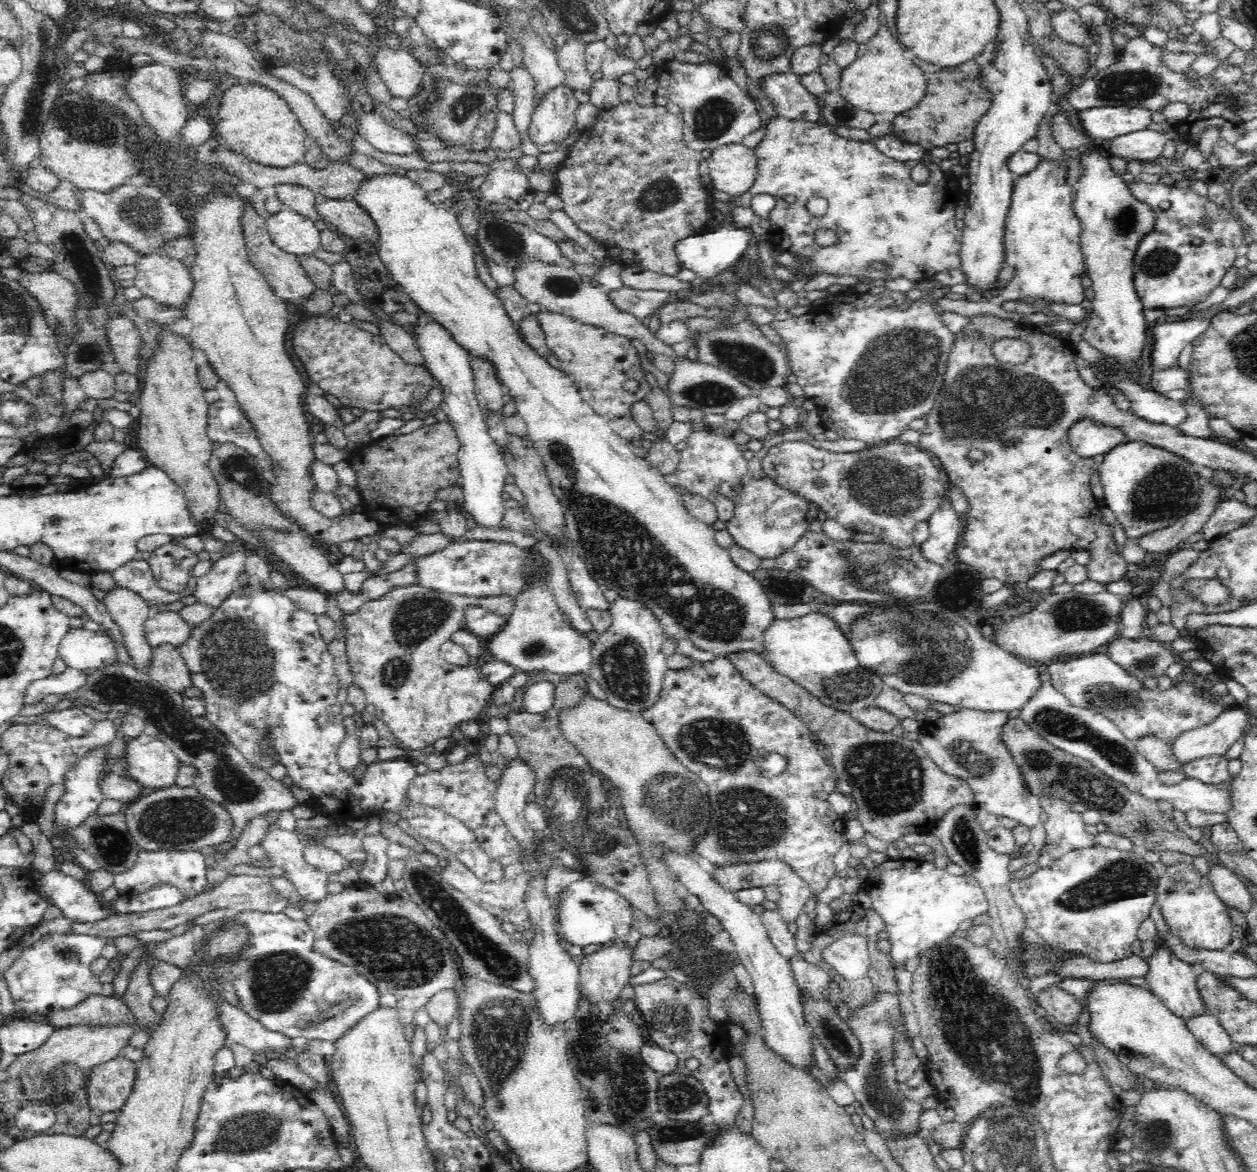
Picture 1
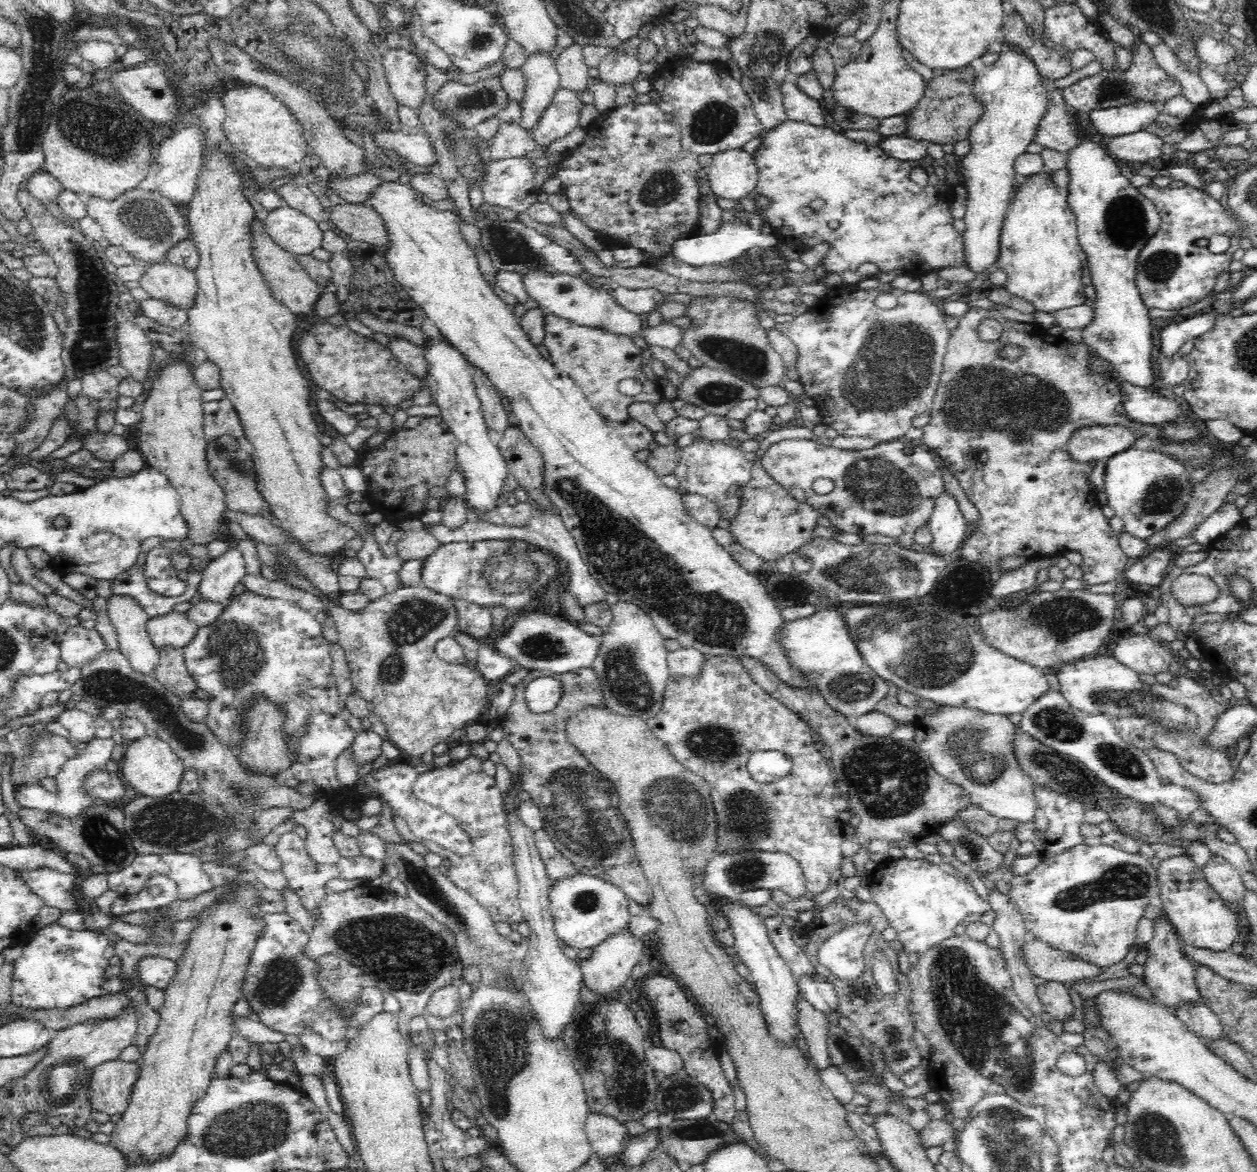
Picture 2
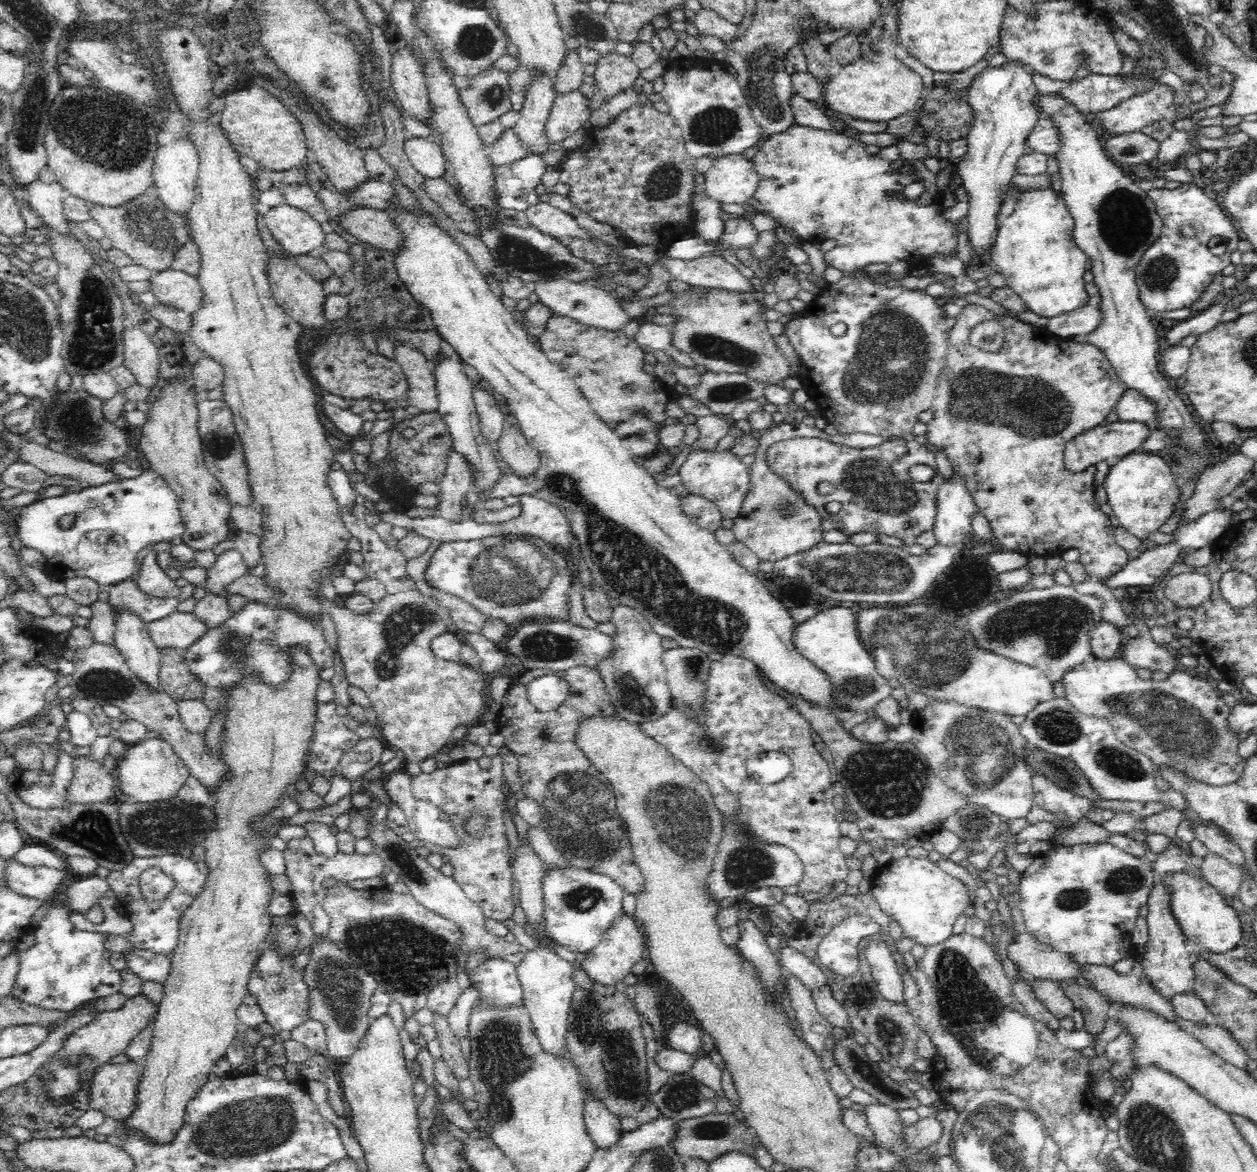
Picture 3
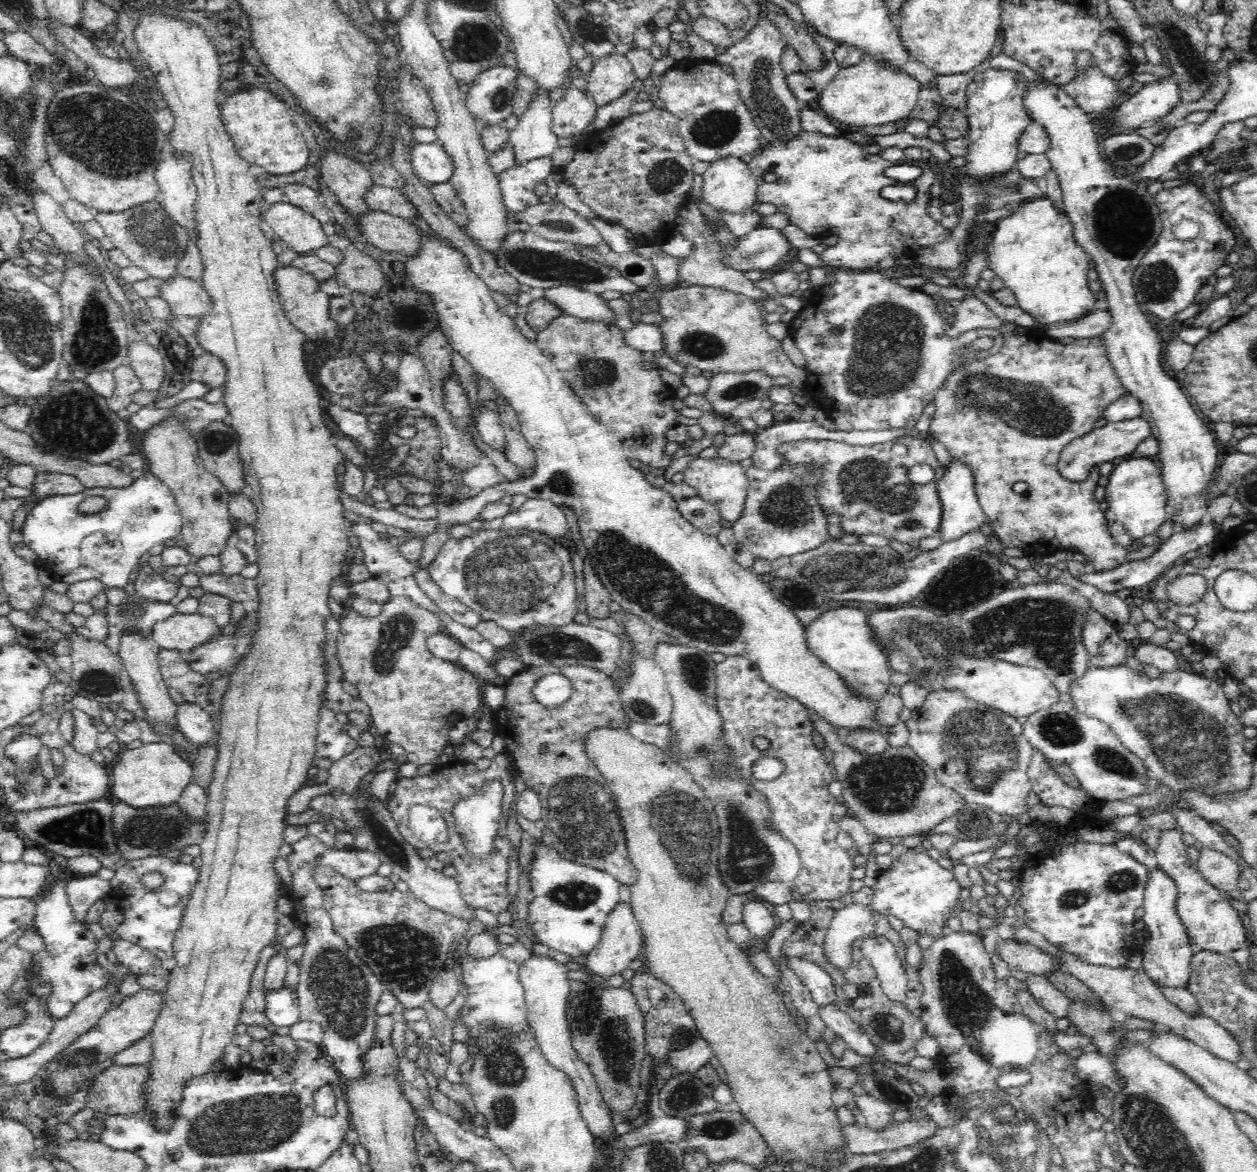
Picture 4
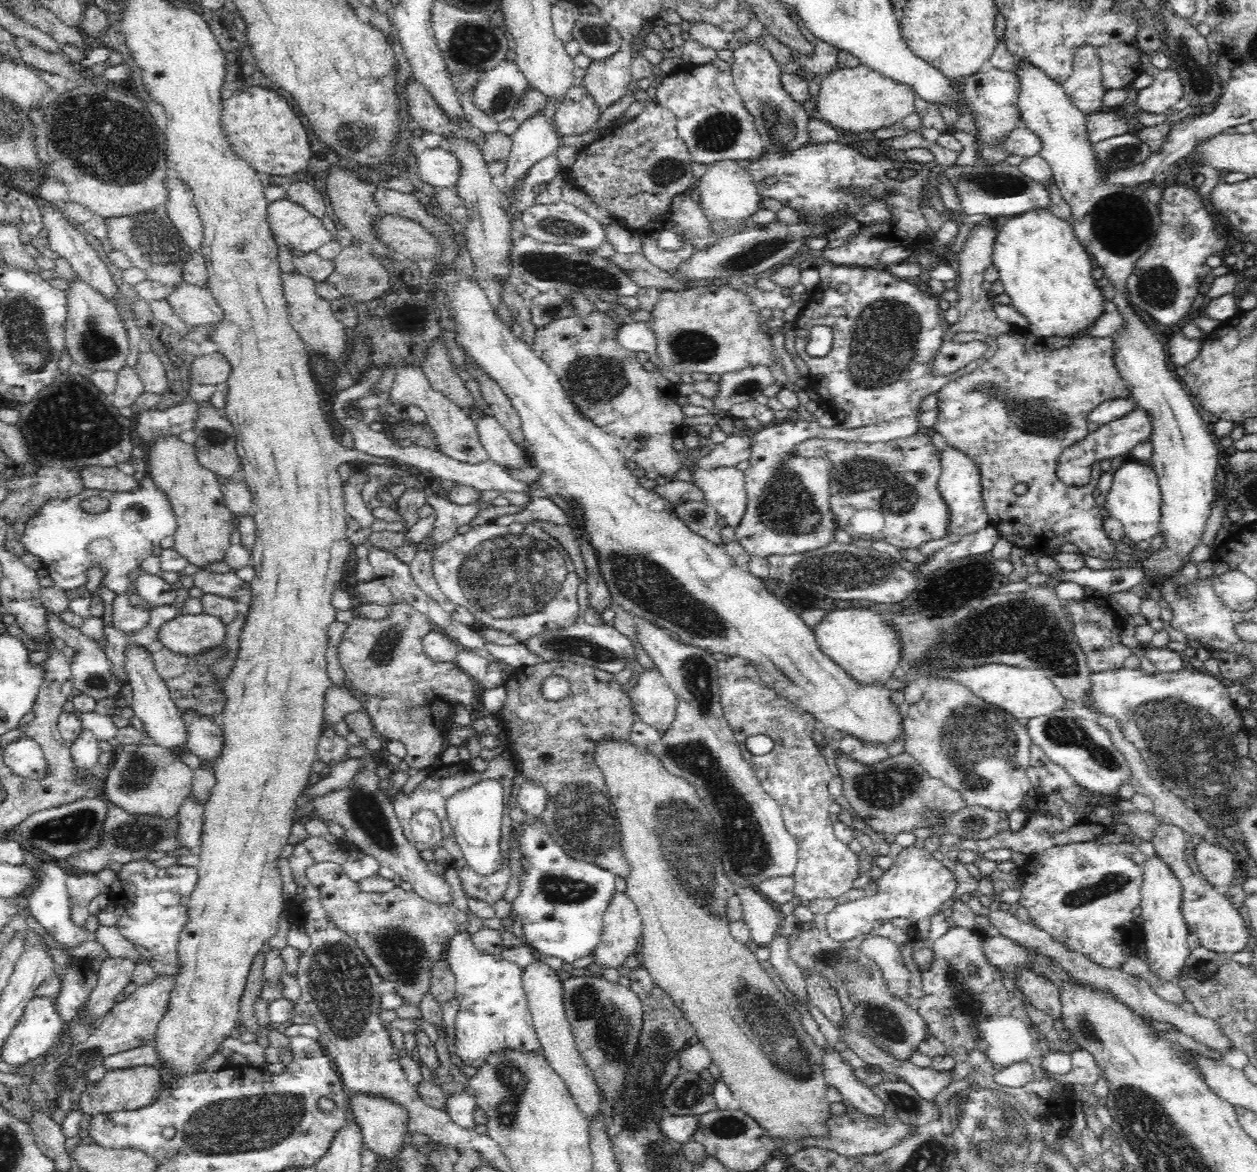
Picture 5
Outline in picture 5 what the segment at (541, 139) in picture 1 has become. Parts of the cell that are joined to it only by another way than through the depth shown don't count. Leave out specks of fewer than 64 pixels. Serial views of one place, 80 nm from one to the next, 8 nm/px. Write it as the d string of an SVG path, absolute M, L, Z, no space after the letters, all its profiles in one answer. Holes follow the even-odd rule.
M572 85L565 99L558 103L554 114L556 132L564 136L578 136L594 130L602 116L602 109L594 97L583 87Z

